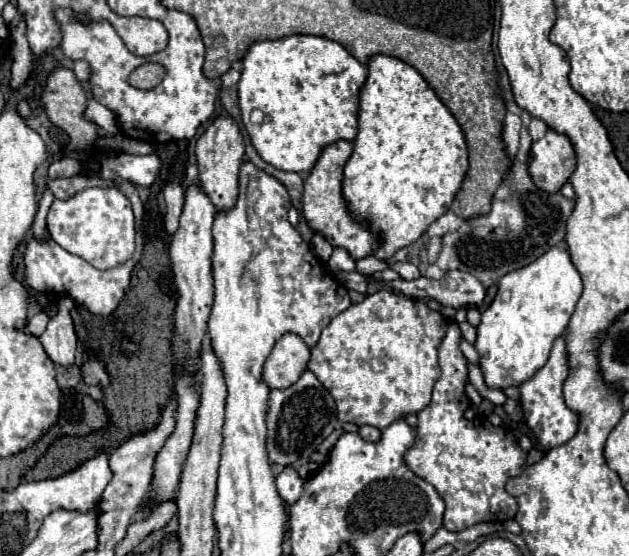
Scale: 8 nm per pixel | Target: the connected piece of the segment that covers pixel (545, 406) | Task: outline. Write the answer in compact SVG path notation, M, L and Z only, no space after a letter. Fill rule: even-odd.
M561 336L555 340L547 364L531 380L527 380L519 386L521 406L525 412L527 424L533 430L539 446L545 450L551 450L551 448L561 446L563 442L571 440L579 428L579 416L573 410L569 410L563 400L563 382L567 380L567 372L569 372L569 366L567 366L565 338Z

